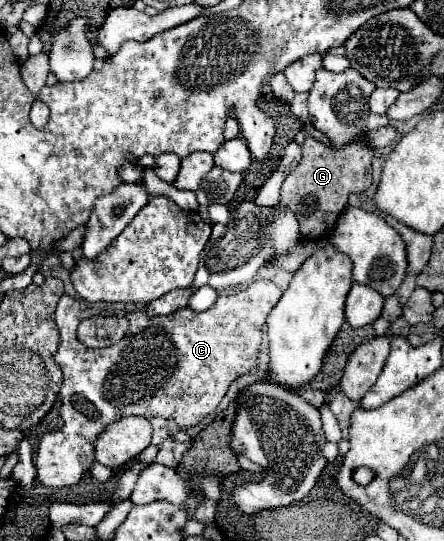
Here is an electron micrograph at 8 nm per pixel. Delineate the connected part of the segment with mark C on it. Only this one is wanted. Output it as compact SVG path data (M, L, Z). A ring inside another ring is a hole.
M255 281L247 289L219 295L207 311L183 307L165 317L147 317L145 309L99 311L63 295L55 311L55 323L61 333L61 345L55 355L63 371L61 415L67 437L83 453L75 455L75 463L59 463L59 487L75 485L83 477L95 461L95 437L105 425L125 415L173 419L181 429L187 429L215 413L229 385L257 365L261 329L279 297L281 289L275 283ZM93 315L123 315L129 319L129 333L113 347L89 349L75 333L77 325Z

